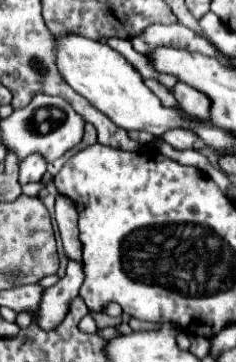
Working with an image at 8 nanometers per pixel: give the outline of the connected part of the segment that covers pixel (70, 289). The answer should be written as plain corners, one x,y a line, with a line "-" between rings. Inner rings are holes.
69,260
67,274
59,280
59,284
55,284
53,288
47,288
43,294
43,302
41,302
39,314
37,314
37,322
41,328
51,330
51,328
59,326
59,322
63,320
63,314
67,314
67,306
69,306
71,298
75,298
79,294
83,280
85,280
83,262

